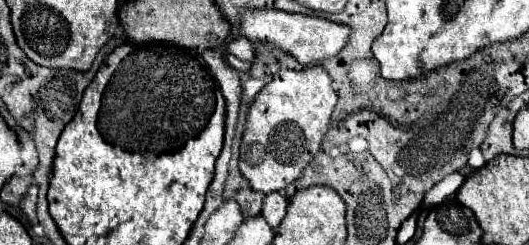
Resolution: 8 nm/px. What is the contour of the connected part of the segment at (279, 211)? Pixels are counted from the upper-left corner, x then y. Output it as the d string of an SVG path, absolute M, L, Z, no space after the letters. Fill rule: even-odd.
M274 191L274 193L264 197L264 201L262 201L262 215L270 223L272 229L276 229L280 225L280 221L284 219L286 207L288 207L288 197L282 191Z

